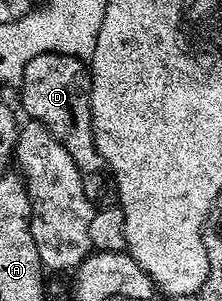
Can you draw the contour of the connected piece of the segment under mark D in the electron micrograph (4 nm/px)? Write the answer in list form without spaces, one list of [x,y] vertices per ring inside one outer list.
[[[50,52],[37,54],[29,66],[25,66],[23,83],[23,108],[30,119],[41,122],[69,150],[73,162],[77,162],[83,176],[85,194],[91,199],[96,209],[110,208],[119,199],[115,189],[115,177],[107,169],[97,146],[93,142],[93,122],[91,121],[91,77],[84,61],[76,56],[66,56]]]

